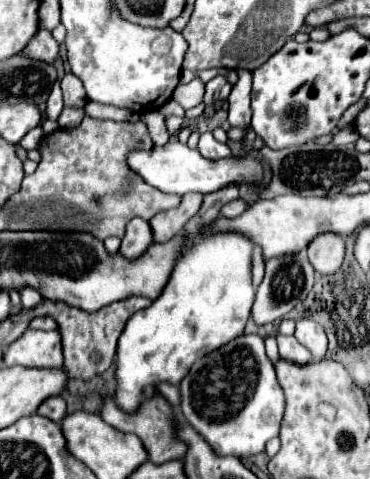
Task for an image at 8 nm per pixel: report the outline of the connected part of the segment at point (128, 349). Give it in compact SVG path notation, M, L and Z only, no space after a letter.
M226 231L212 233L212 237L202 237L182 253L160 297L142 313L134 313L120 335L116 353L116 403L120 405L120 409L128 413L136 411L144 399L142 389L146 385L158 385L164 381L180 383L198 357L216 351L220 345L226 345L228 341L244 333L244 325L250 319L250 309L256 293L252 287L252 251L254 243L246 235L242 237L242 233Z

